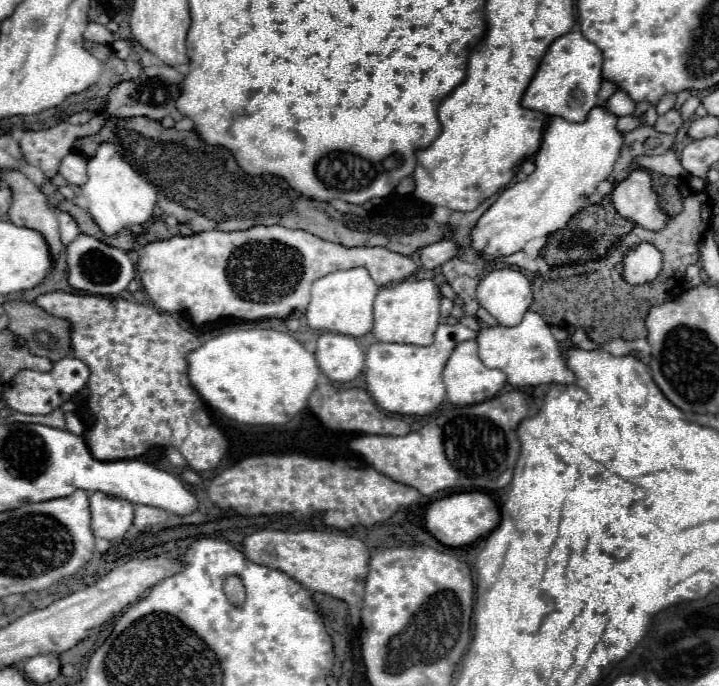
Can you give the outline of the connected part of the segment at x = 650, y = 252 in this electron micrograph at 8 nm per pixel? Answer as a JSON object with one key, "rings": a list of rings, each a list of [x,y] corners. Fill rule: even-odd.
{"rings":[[[642,243],[624,257],[624,279],[630,285],[654,281],[662,265],[662,255],[656,247]]]}

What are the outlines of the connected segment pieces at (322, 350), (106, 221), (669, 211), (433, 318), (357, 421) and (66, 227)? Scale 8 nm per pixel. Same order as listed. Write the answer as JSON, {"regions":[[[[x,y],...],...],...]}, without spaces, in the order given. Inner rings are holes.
{"regions":[[[[322,333],[316,343],[316,361],[330,381],[346,383],[360,375],[364,351],[354,337]]],[[[102,143],[94,157],[88,159],[88,181],[82,185],[88,211],[104,235],[116,235],[120,229],[142,225],[150,219],[156,205],[156,187],[126,163],[114,143]]],[[[662,175],[654,177],[654,191],[658,193],[660,209],[670,217],[682,211],[682,201],[684,201],[682,185],[688,185],[688,183],[682,179],[668,179]]],[[[406,279],[382,287],[374,301],[374,337],[386,343],[432,345],[434,331],[440,323],[440,291],[430,279]]],[[[318,385],[308,401],[312,413],[326,423],[332,431],[354,431],[354,433],[378,433],[378,435],[406,435],[410,427],[396,415],[388,415],[376,407],[364,389],[336,391],[332,385]]],[[[60,211],[60,213],[58,213],[58,221],[60,221],[62,243],[64,243],[64,245],[72,243],[72,241],[80,235],[80,229],[78,229],[78,225],[74,223],[74,217],[72,217],[70,213],[66,213],[66,211]]]]}

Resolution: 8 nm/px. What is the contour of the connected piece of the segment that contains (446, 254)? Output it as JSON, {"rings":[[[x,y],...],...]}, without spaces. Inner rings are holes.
{"rings":[[[442,239],[438,243],[432,243],[420,249],[420,261],[426,269],[436,269],[444,265],[448,259],[452,259],[454,255],[456,255],[456,245],[448,239]]]}

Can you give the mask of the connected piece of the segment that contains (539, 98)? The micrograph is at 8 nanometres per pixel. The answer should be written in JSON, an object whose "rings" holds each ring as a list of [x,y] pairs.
{"rings":[[[568,31],[548,47],[532,83],[522,97],[522,105],[528,109],[538,109],[550,117],[562,117],[572,123],[586,121],[588,113],[598,105],[598,89],[602,85],[600,69],[600,49],[580,31]]]}

